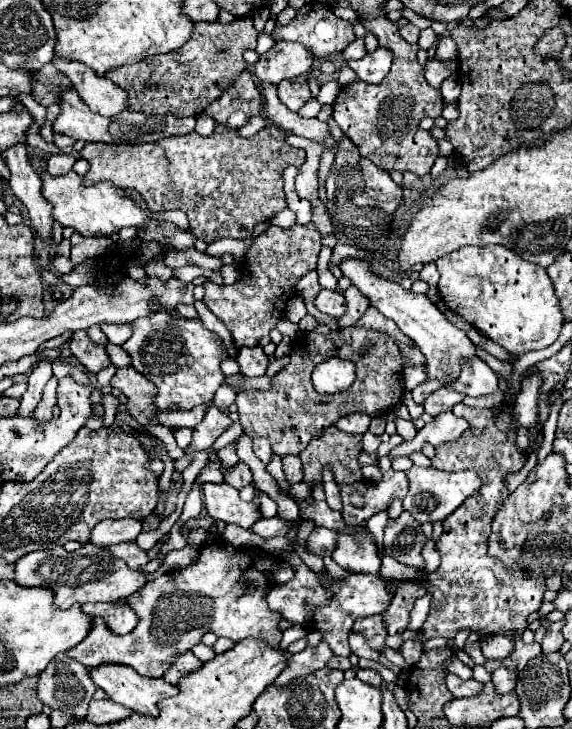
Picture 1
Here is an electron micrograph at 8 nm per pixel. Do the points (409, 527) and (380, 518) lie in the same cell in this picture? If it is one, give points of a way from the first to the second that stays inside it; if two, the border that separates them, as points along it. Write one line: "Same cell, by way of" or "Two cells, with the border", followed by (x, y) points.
Two cells, with the border (384, 555), (385, 526), (387, 526), (387, 522), (389, 522), (390, 517)

